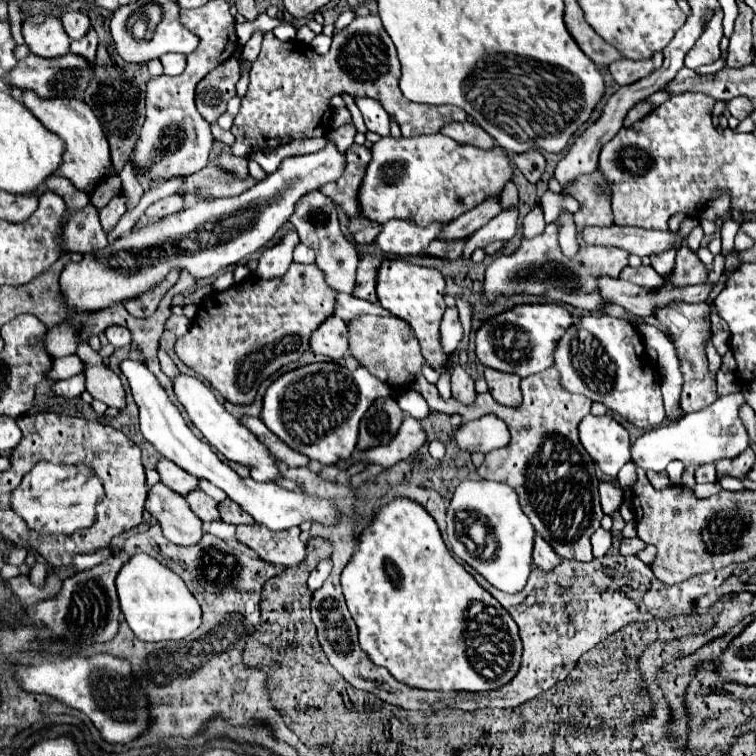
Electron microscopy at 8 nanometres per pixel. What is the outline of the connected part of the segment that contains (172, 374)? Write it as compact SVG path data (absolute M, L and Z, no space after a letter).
M158 351L158 359L160 359L160 367L164 371L164 375L168 375L172 381L178 377L178 369L174 365L174 361L164 353L164 351Z

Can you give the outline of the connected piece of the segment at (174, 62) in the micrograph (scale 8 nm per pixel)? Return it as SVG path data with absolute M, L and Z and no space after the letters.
M167 53L159 59L164 67L164 74L179 75L186 67L186 56L183 54Z

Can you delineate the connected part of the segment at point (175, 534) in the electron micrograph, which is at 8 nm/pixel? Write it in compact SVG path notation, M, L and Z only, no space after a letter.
M158 483L148 491L146 509L162 527L164 537L176 545L194 545L200 543L204 529L202 521L192 513L188 501L168 489L166 485Z

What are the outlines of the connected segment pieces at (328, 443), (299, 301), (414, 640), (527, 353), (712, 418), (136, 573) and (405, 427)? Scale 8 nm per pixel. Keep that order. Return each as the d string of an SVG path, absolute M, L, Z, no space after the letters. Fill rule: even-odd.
M312 363L284 373L268 387L262 421L288 447L322 465L334 465L348 459L356 449L358 425L368 407L388 395L390 387L364 367L348 371L338 363Z
M292 263L288 273L280 279L258 279L250 275L246 281L236 283L232 289L222 293L210 293L198 309L198 315L182 339L176 341L174 351L180 361L194 373L210 381L210 385L234 405L250 405L256 397L258 385L280 371L284 365L298 361L310 347L310 335L334 313L336 291L328 287L324 273L316 265Z
M396 499L380 509L360 535L358 551L342 571L340 585L356 621L362 651L368 651L374 665L388 669L396 681L408 687L424 691L494 691L510 683L520 669L522 641L516 621L452 557L436 521L410 499ZM480 605L494 611L480 611Z
M518 305L480 327L476 333L476 357L484 367L516 373L520 379L552 367L552 349L572 325L572 315L562 305Z
M736 391L726 397L720 397L712 405L704 407L702 411L688 413L684 415L678 423L674 425L664 425L656 427L652 431L646 431L642 437L636 439L632 445L632 461L642 467L642 469L652 469L652 471L664 471L670 461L682 461L686 467L688 465L706 465L706 463L716 463L720 459L734 459L744 449L748 449L748 433L746 427L742 425L738 417L738 407L746 403L744 393Z
M138 553L128 559L128 563L116 577L116 587L120 611L134 635L142 641L156 643L166 639L184 639L200 627L202 611L194 595L176 573L172 573L168 567L160 565L146 553Z
M406 417L402 421L398 435L390 441L390 445L374 447L370 451L364 451L362 455L368 459L368 463L392 467L398 461L404 461L410 455L414 455L420 447L424 447L424 443L426 443L426 431L422 429L422 425L416 423L414 417Z

